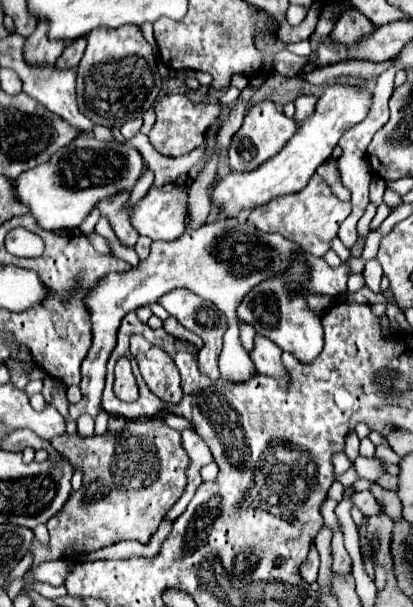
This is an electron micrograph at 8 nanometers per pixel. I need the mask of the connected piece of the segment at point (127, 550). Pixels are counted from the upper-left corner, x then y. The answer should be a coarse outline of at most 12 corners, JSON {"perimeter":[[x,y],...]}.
{"perimeter":[[162,521],[148,545],[116,541],[78,561],[156,557],[172,531],[172,521]]}

